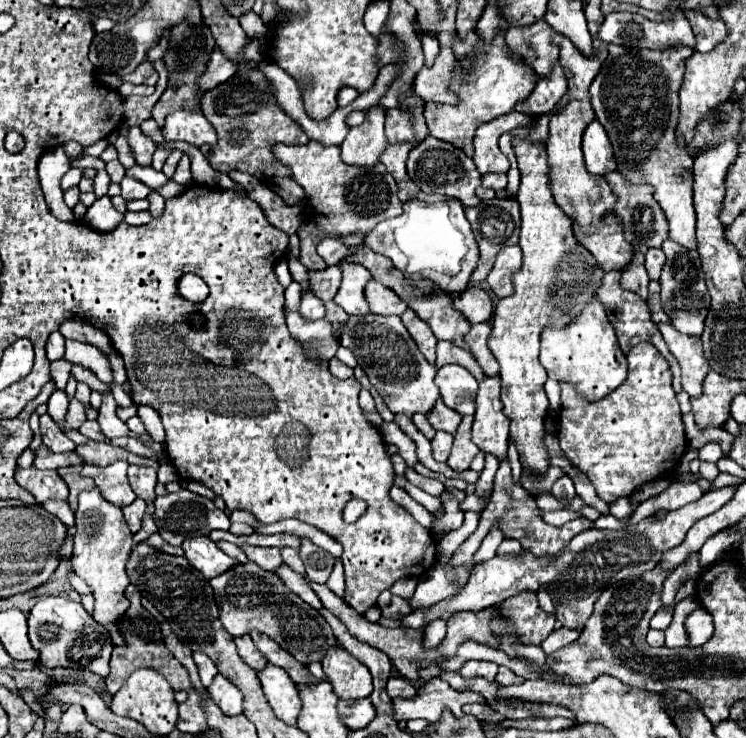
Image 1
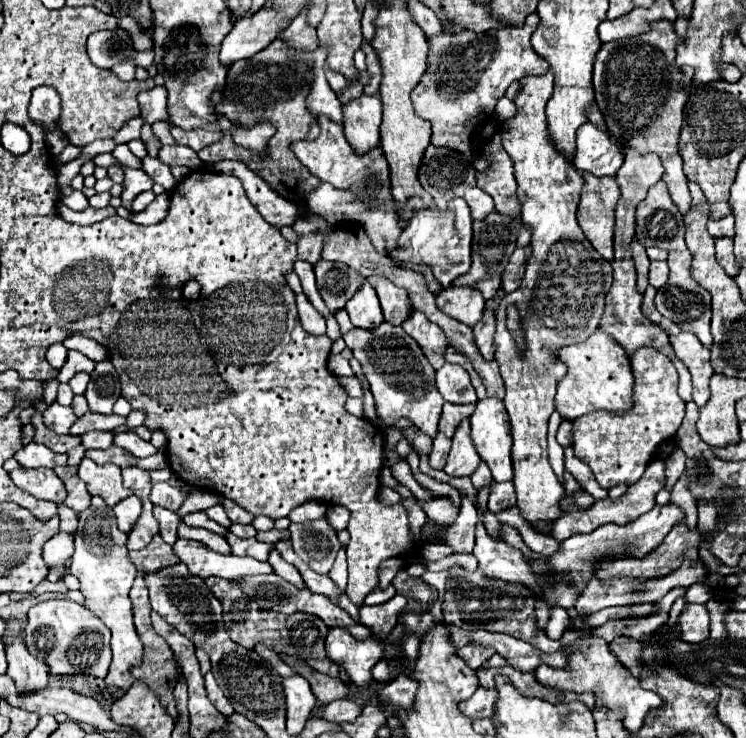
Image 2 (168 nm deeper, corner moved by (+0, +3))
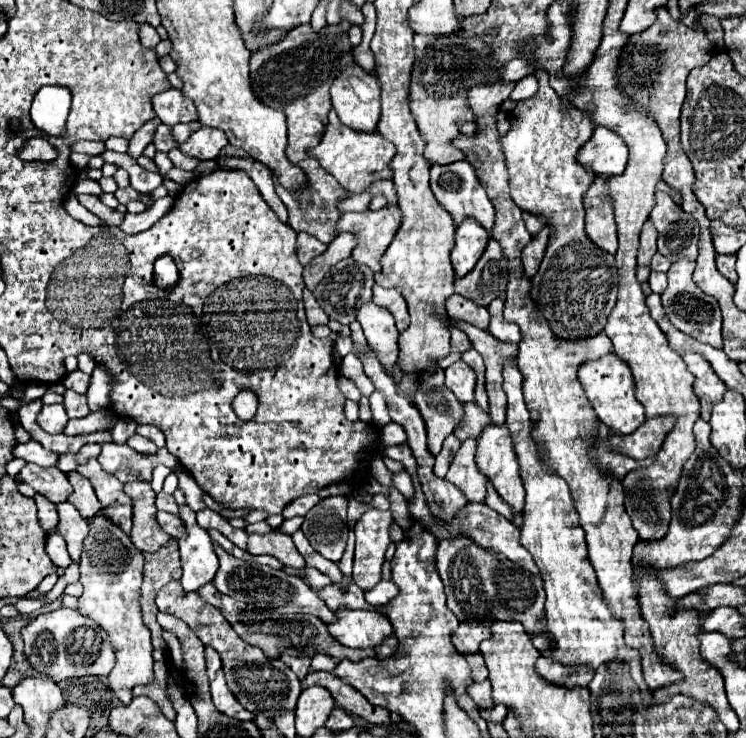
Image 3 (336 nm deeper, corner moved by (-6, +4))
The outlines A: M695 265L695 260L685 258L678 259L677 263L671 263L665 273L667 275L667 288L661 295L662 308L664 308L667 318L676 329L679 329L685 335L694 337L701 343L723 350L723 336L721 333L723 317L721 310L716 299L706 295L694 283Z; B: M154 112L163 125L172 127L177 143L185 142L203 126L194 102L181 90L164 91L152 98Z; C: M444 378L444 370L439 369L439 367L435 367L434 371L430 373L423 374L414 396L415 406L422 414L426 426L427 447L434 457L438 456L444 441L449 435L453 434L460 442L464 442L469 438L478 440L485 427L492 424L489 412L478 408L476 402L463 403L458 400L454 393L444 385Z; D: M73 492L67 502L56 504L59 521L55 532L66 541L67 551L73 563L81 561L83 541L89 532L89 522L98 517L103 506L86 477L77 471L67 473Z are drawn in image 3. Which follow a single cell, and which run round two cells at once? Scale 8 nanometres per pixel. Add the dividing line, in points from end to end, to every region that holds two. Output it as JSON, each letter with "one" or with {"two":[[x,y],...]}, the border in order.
{"A":"one","B":{"two":[[198,121],[178,123],[171,126]]},"C":{"two":[[465,403],[461,421],[455,427],[453,433]]},"D":{"two":[[67,502],[78,512],[89,521]]}}

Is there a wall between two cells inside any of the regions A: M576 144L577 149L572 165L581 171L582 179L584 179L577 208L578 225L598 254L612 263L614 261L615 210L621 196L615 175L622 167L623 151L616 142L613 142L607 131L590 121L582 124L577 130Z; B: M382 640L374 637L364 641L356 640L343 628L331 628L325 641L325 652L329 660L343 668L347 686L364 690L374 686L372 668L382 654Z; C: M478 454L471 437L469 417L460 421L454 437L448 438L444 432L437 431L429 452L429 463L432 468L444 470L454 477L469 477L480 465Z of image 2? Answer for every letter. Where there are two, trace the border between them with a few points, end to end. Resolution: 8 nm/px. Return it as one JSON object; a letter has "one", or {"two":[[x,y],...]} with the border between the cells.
{"A":{"two":[[581,171],[585,170],[599,176],[614,176]]},"B":"one","C":{"two":[[451,439],[449,452],[443,468]]}}

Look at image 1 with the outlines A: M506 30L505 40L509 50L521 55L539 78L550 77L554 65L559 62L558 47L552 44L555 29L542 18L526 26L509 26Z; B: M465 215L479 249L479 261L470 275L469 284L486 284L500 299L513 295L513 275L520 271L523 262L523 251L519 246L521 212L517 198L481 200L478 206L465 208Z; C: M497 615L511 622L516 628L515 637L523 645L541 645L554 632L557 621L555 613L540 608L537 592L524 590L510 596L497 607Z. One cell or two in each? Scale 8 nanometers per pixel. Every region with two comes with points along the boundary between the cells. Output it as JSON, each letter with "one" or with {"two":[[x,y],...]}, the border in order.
{"A":"one","B":{"two":[[518,244],[506,246],[495,257],[484,281],[485,283]]},"C":"one"}

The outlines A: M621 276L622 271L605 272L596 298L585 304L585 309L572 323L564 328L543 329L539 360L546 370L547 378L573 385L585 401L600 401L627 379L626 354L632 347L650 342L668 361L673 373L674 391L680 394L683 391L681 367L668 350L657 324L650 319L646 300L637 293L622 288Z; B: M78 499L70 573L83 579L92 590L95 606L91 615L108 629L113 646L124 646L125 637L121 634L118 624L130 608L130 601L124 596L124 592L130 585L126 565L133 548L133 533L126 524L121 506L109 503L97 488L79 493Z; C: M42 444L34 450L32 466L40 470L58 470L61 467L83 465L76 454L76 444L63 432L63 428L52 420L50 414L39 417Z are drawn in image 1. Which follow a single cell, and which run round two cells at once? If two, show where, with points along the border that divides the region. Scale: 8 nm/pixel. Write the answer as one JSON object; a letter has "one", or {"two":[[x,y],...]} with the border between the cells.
{"A":{"two":[[597,297],[603,307],[607,320],[613,328],[619,347],[625,354]]},"B":"one","C":{"two":[[42,444],[55,452],[74,451]]}}

